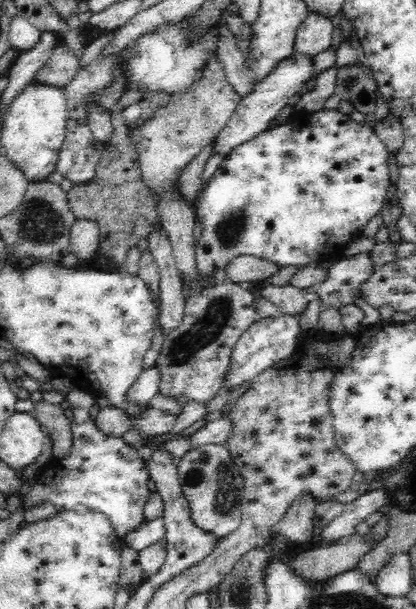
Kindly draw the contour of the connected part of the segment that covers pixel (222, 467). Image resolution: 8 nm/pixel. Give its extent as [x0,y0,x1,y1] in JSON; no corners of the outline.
[177,445,244,540]

